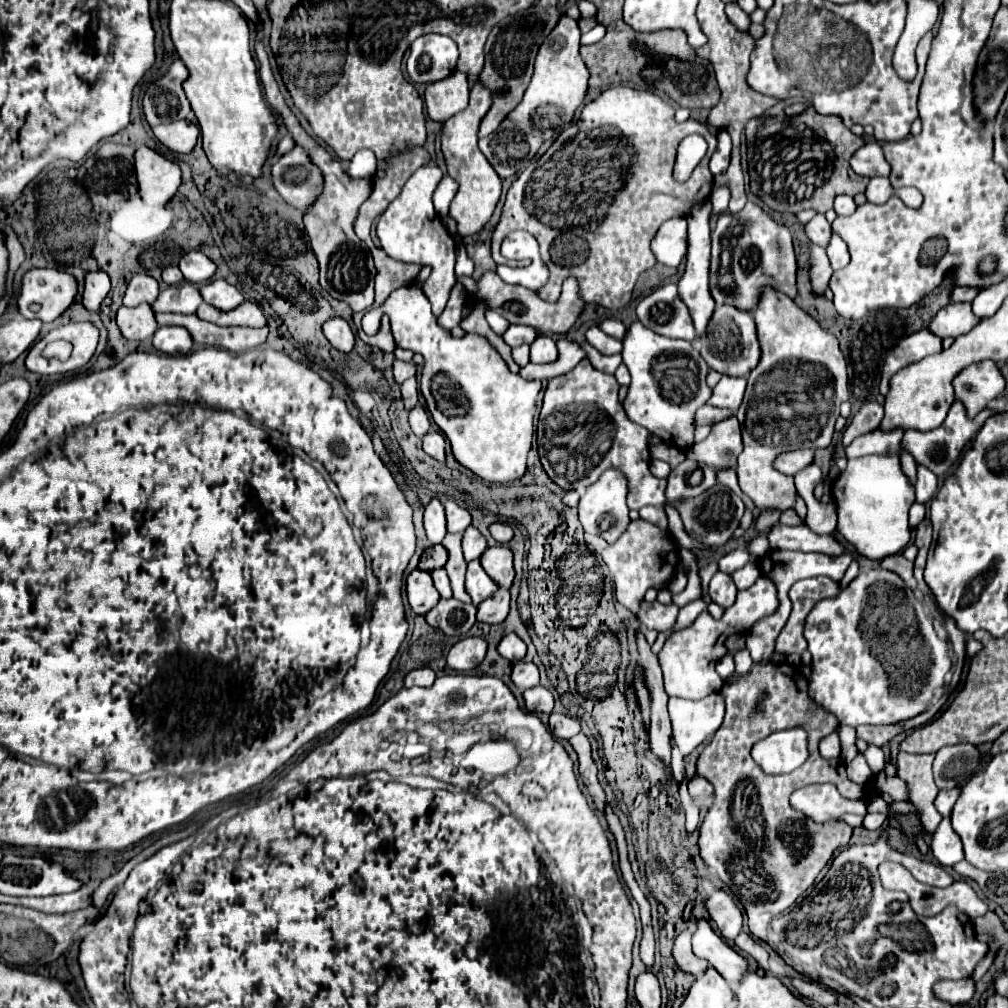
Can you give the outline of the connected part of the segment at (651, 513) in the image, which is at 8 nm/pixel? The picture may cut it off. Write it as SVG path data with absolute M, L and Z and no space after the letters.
M644 506L644 508L640 508L640 518L658 528L668 528L664 506Z

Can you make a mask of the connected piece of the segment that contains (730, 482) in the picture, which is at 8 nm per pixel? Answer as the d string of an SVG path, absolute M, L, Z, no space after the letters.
M720 468L720 470L716 470L716 476L718 476L718 482L720 482L720 484L728 486L734 494L738 494L738 496L744 500L744 504L746 504L748 510L754 510L754 504L752 504L752 502L748 500L748 496L740 490L740 486L738 486L738 478L736 478L736 472L734 472L732 468Z

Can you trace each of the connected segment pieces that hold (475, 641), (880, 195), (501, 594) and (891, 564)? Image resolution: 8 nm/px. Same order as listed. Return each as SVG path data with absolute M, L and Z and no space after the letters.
M462 638L458 640L448 652L448 666L456 672L474 670L486 654L486 640L484 638Z
M872 178L866 186L866 200L872 202L872 204L884 204L892 194L892 186L888 182L888 178Z
M498 588L490 598L478 604L478 622L484 624L500 624L508 616L510 594L506 588Z
M898 552L898 556L886 556L886 560L882 560L880 566L898 574L898 576L902 576L902 580L906 580L908 584L912 582L912 566L914 564L908 562L900 552Z

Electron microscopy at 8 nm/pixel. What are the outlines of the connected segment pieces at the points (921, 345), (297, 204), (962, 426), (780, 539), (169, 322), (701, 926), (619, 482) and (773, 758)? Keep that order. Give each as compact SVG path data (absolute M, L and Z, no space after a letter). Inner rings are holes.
M920 330L904 338L884 360L882 366L882 380L880 380L880 394L886 396L888 392L888 380L892 374L896 374L900 368L920 362L922 358L942 352L942 340L928 330Z
M300 146L274 162L272 182L284 202L298 210L306 210L322 190L322 174Z
M954 402L942 426L938 426L938 428L934 428L934 430L930 430L930 432L914 432L914 430L904 432L902 448L906 448L908 452L912 452L914 460L916 460L918 464L928 466L936 476L942 476L942 474L946 474L946 472L950 470L950 466L958 460L962 448L980 432L982 424L986 422L986 418L988 418L990 414L998 414L998 411L985 409L980 412L978 418L970 420L970 418L966 416L966 408L962 408L962 404L958 404L958 402Z
M778 524L766 532L766 538L774 550L800 550L800 552L822 552L828 556L838 556L844 552L844 546L834 540L834 536L820 536L802 526L784 526Z
M156 314L160 326L184 326L192 340L200 346L216 346L230 352L244 352L264 344L268 326L264 328L242 328L242 326L214 326L212 322L200 320L196 314Z
M700 918L696 920L696 930L692 936L692 950L698 958L708 960L712 968L716 968L724 980L732 986L736 986L746 972L746 960L732 950L712 928L710 924Z
M606 470L598 478L598 482L594 482L590 488L586 488L584 496L578 502L578 514L580 514L580 522L584 526L584 532L598 534L608 544L614 544L622 536L626 526L630 524L628 506L626 506L626 478L624 478L624 474L618 470ZM624 520L626 520L626 524L624 524Z
M774 732L754 744L752 758L766 774L788 774L802 766L802 762L808 758L806 732Z

